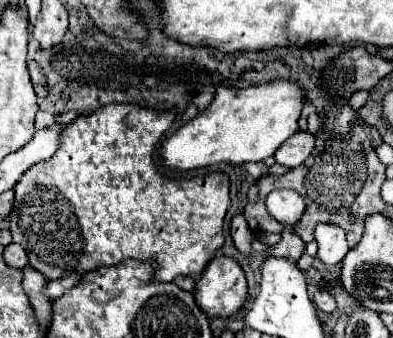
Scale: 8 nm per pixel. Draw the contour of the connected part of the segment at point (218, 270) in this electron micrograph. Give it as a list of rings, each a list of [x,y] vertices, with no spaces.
[[[212,258],[196,282],[194,296],[210,318],[234,316],[248,300],[248,282],[244,270],[234,258]]]

